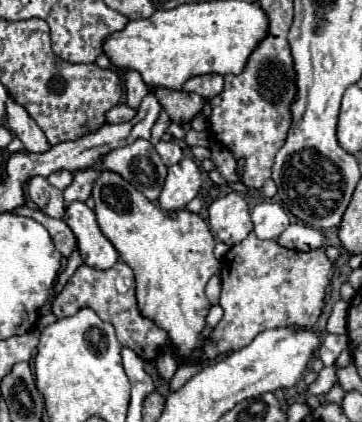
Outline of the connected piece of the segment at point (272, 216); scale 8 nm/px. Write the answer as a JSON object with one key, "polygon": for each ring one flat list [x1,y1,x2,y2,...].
{"polygon":[[260,202,260,204,256,204,254,210,252,210,252,222,254,222,256,236,262,238,262,240,276,238,290,226,288,214,276,202]]}

